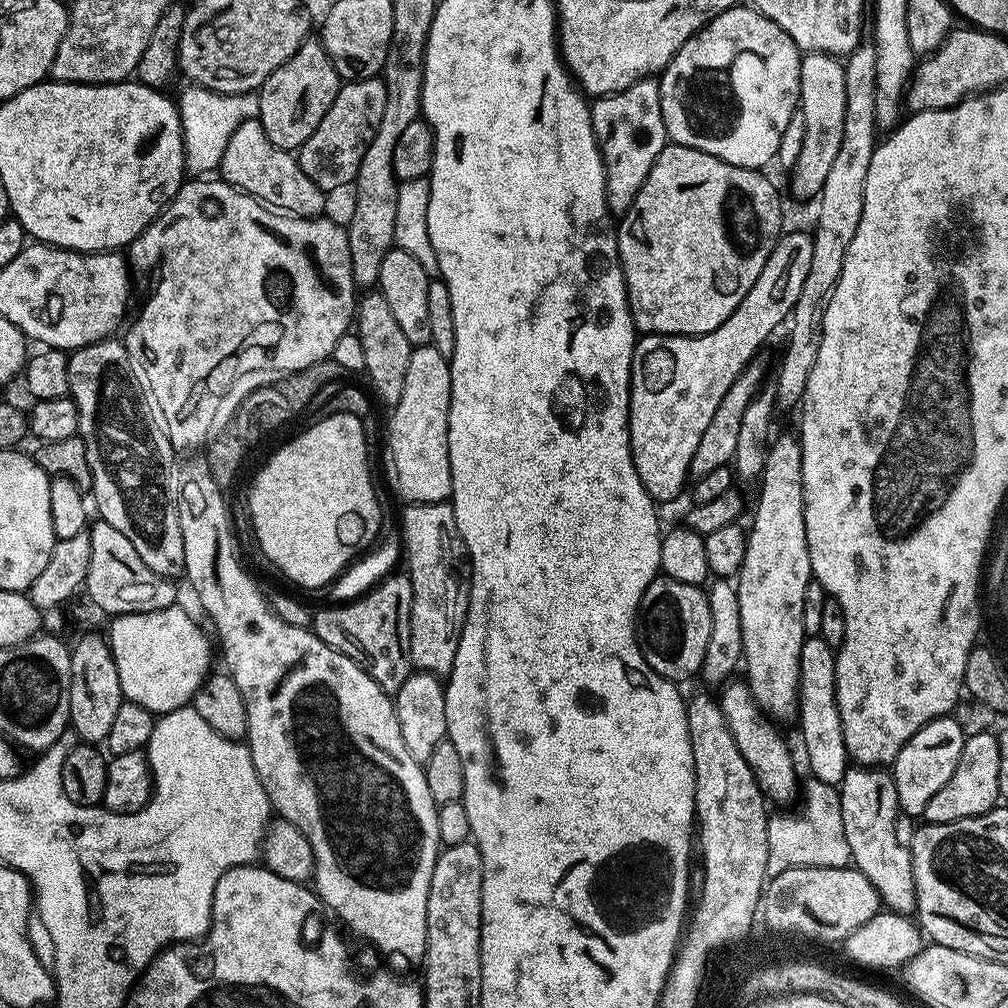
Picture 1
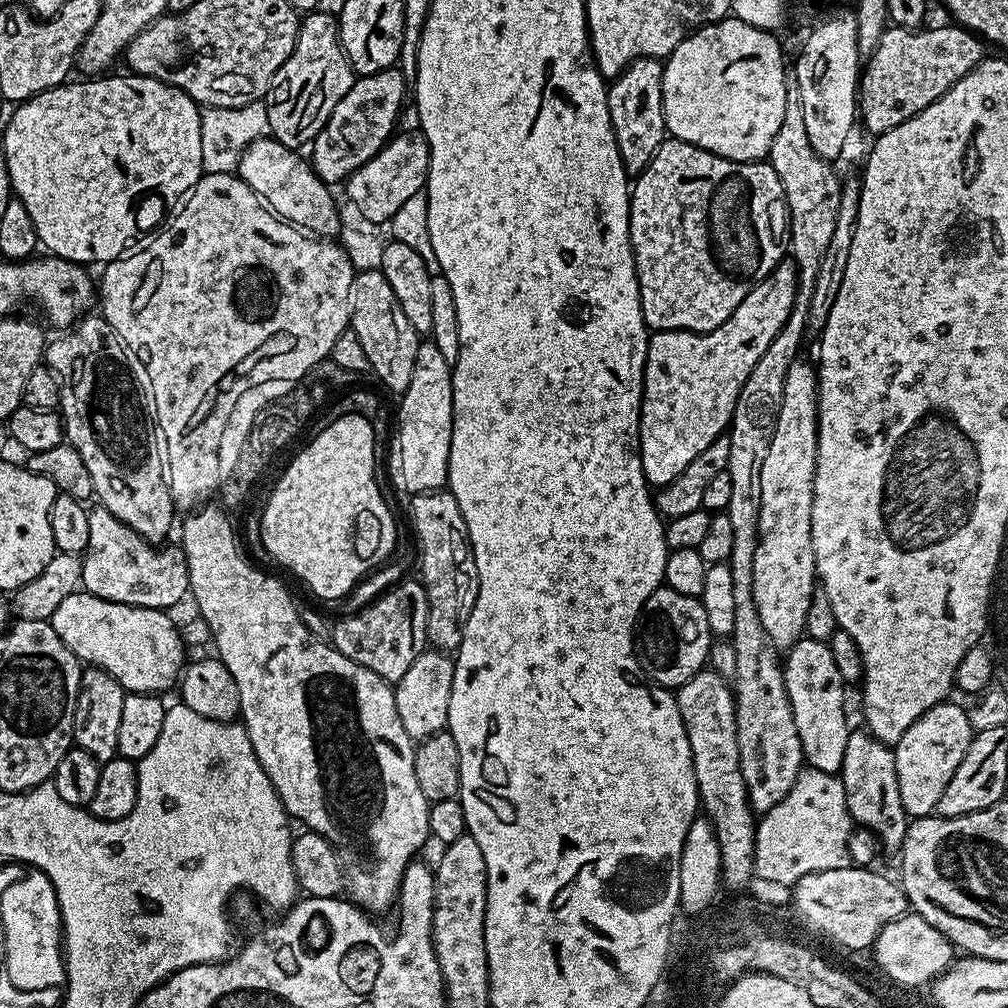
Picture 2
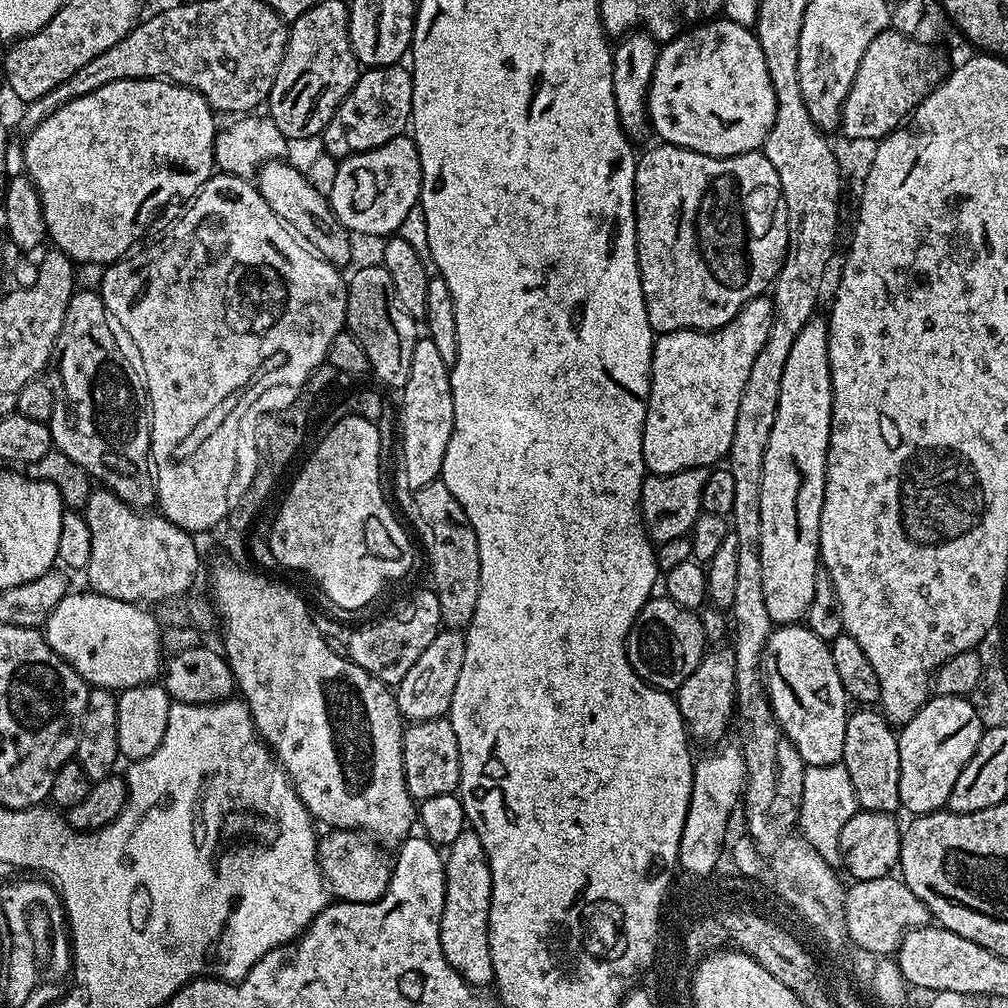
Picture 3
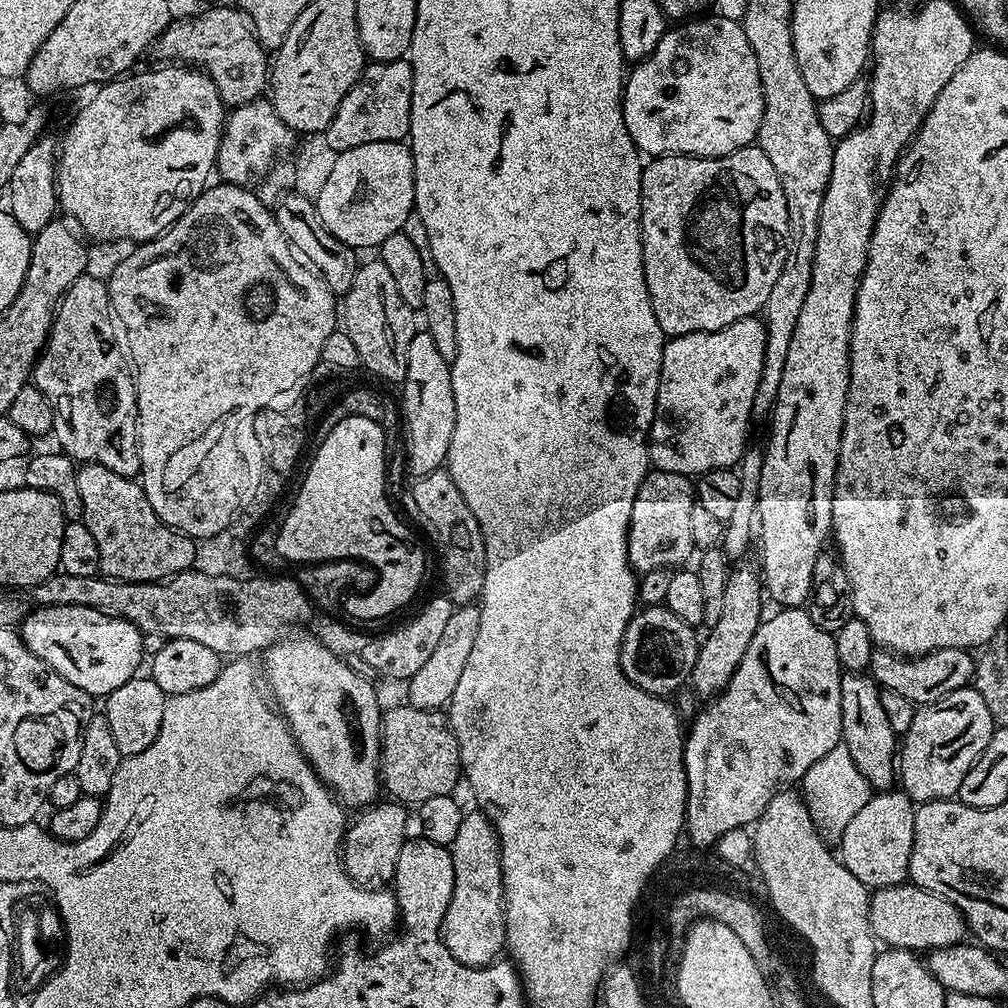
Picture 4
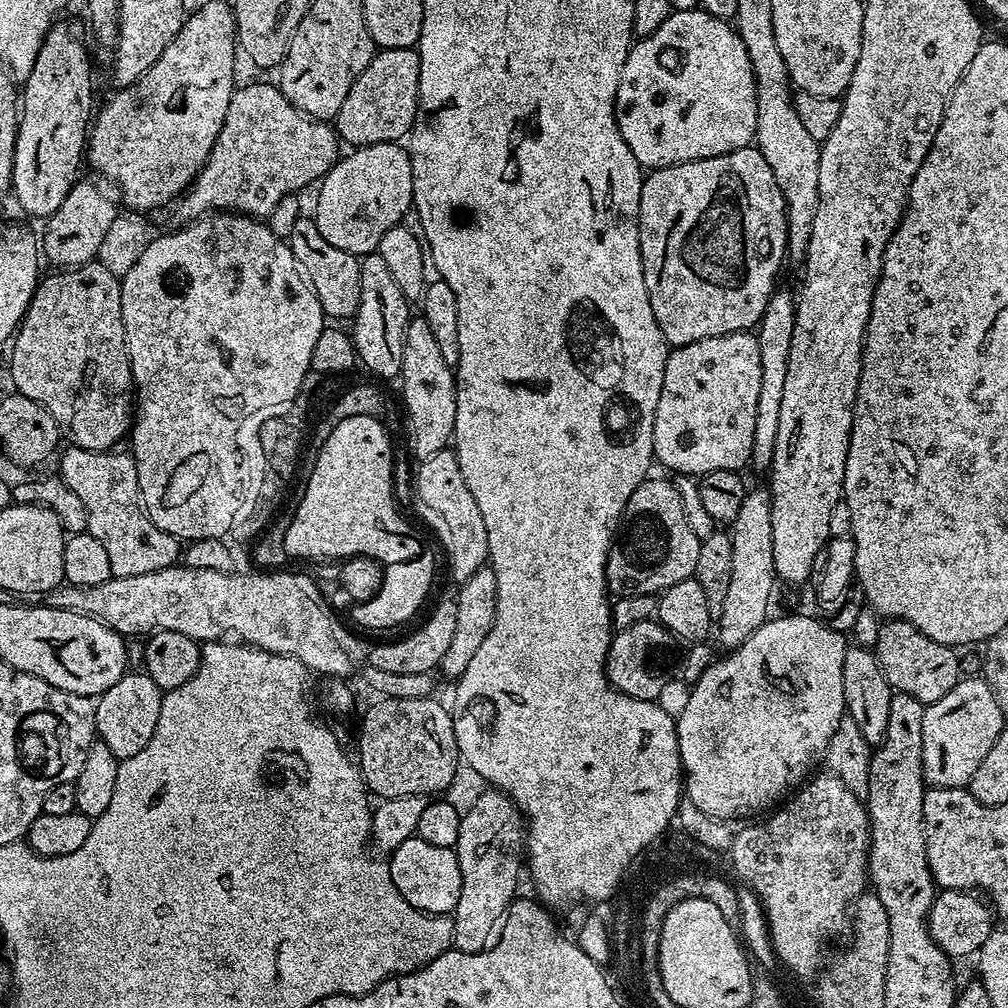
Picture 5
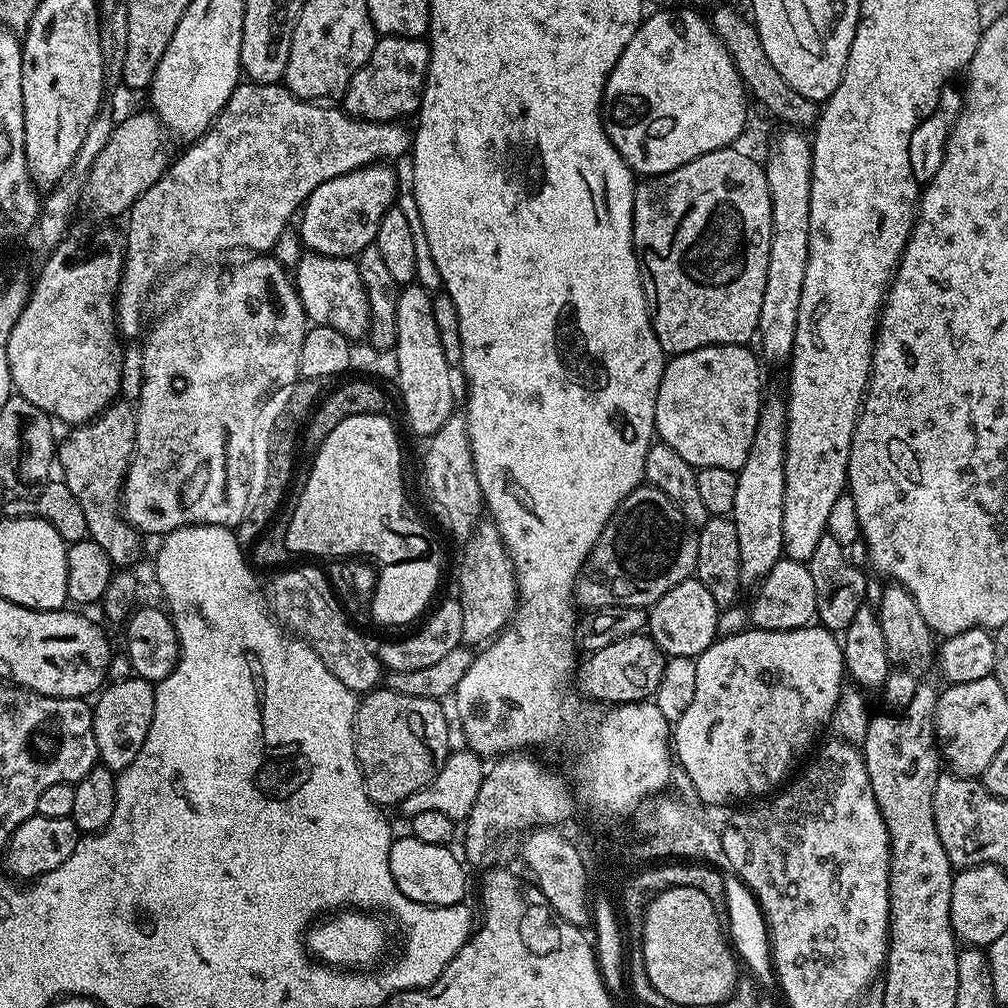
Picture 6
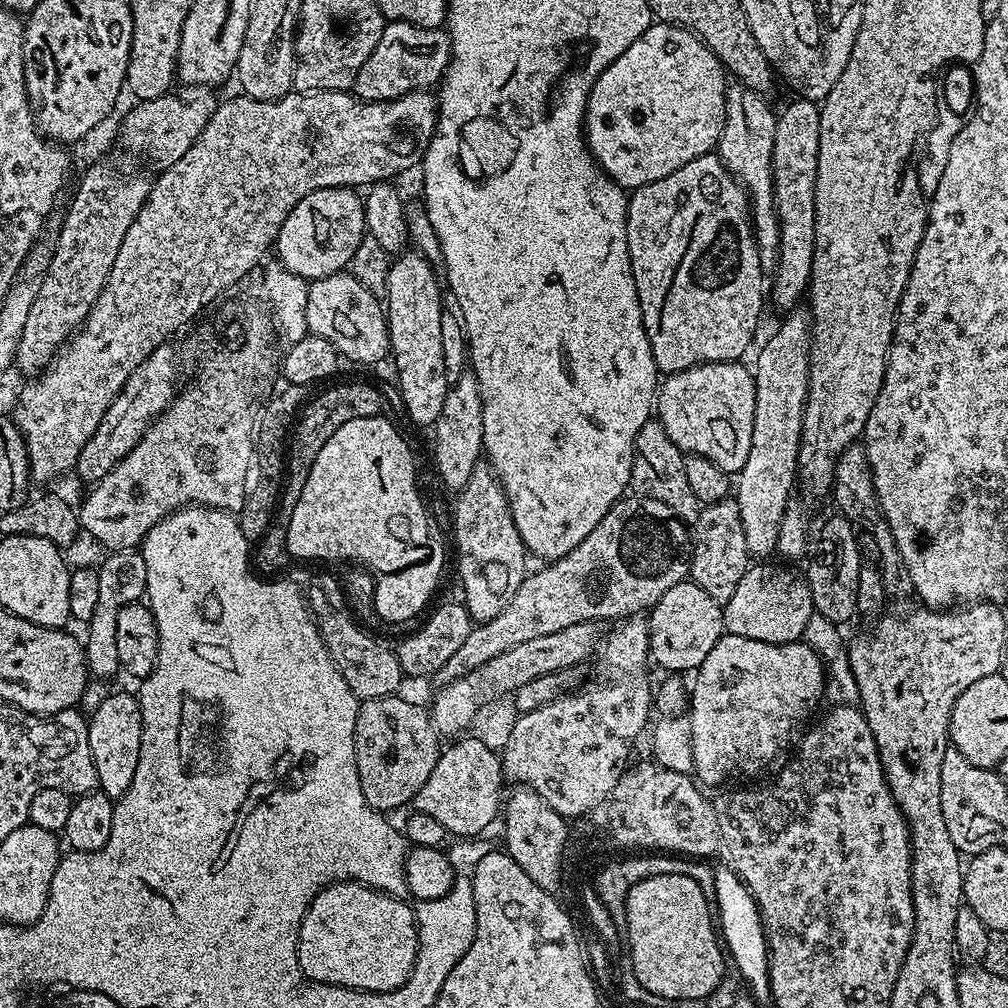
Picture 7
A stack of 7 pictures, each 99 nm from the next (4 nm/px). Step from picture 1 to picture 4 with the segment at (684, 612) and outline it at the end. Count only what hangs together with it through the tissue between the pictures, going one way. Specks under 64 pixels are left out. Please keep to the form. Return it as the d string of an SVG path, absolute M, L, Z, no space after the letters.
M663 606L641 607L626 626L626 634L620 647L620 665L630 678L642 690L652 692L655 696L667 697L668 692L689 683L694 662L698 658L700 640L697 629L682 622L678 614Z

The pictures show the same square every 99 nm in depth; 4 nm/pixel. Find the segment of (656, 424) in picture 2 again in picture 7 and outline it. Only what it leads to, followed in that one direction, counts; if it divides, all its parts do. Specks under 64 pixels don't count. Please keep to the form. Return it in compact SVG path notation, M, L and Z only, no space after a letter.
M735 360L710 362L665 375L659 381L658 391L654 397L655 415L666 434L670 434L670 442L674 442L674 446L678 446L685 454L710 458L710 462L722 466L722 470L730 474L739 473L746 462L746 454L750 454L750 434L754 434L756 378L742 365L743 363Z

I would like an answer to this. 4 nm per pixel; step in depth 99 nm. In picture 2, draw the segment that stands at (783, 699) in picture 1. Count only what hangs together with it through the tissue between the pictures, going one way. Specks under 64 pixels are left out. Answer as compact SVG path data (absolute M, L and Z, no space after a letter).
M798 358L786 370L786 387L782 390L782 410L778 410L778 426L774 426L774 438L770 441L770 450L766 453L766 462L762 462L762 478L760 489L762 490L762 506L760 507L760 541L754 550L754 606L758 606L758 618L762 618L762 630L766 630L768 641L778 650L787 650L805 635L806 610L810 610L812 601L812 589L817 587L818 577L816 563L814 562L814 546L810 538L810 510L814 502L814 470L816 469L816 451L818 450L816 409L816 370L804 358Z

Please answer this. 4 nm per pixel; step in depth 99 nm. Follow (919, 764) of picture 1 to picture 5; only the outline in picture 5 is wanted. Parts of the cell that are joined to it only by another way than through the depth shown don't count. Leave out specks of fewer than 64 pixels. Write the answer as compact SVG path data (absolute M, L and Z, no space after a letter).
M962 678L938 702L927 705L922 714L922 770L925 785L933 788L962 788L974 778L974 770L978 770L982 758L986 758L990 746L994 746L994 738L1006 727L1006 718L1002 710L998 710L998 702L994 702L994 694L990 686L982 678L968 680Z

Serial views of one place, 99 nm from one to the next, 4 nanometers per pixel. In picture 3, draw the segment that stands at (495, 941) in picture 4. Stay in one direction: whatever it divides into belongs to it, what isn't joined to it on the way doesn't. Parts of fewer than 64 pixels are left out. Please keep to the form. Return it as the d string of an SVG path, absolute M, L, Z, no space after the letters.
M466 830L462 834L458 834L458 838L454 838L452 844L447 845L444 873L446 874L446 902L440 923L442 954L448 965L467 984L491 985L494 962L490 958L488 911L492 893L492 875L486 858L486 850L476 832Z

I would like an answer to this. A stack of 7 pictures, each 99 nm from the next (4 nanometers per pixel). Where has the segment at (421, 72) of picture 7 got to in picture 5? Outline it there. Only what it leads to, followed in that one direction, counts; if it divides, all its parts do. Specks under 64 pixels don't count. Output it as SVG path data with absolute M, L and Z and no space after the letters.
M381 48L372 61L356 76L350 86L350 94L346 94L346 102L342 102L342 110L338 110L334 127L336 135L348 146L365 144L391 144L400 142L411 133L412 123L416 121L416 108L420 104L418 82L420 81L420 53L416 48Z

